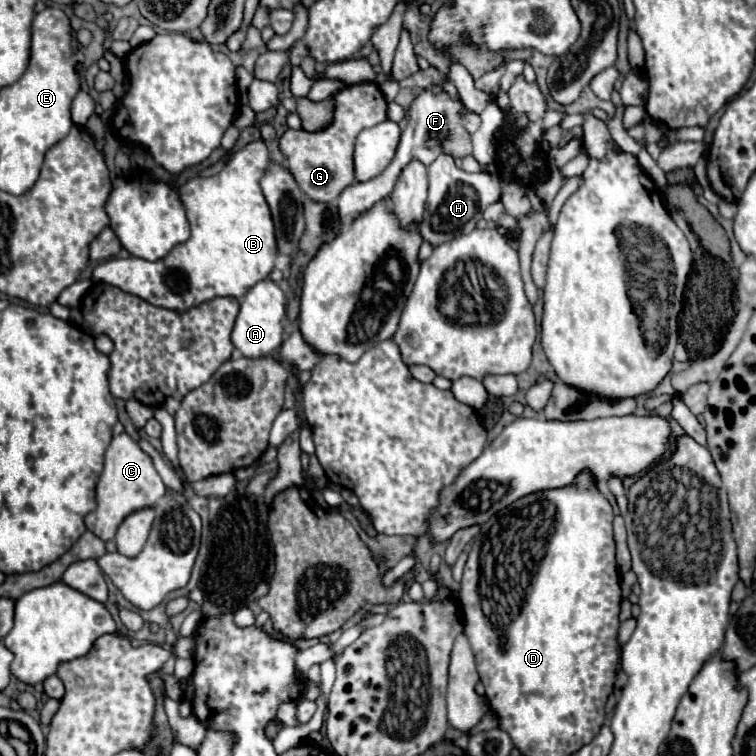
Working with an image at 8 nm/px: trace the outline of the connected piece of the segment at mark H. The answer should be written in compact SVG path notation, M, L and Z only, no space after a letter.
M449 154L437 156L437 160L433 160L433 164L429 166L429 198L421 220L423 240L437 246L461 234L469 234L475 228L477 220L481 218L483 208L487 204L499 202L499 198L501 198L501 186L497 176L491 176L489 172L469 174L455 166L453 156Z

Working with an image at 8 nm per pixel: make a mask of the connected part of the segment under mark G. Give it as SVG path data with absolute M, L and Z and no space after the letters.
M373 82L347 86L345 90L335 94L335 120L329 128L319 132L305 130L287 130L281 138L281 152L287 156L287 166L295 176L299 188L317 202L331 204L337 196L353 184L353 144L357 134L367 128L383 122L387 118L387 102L381 88Z

